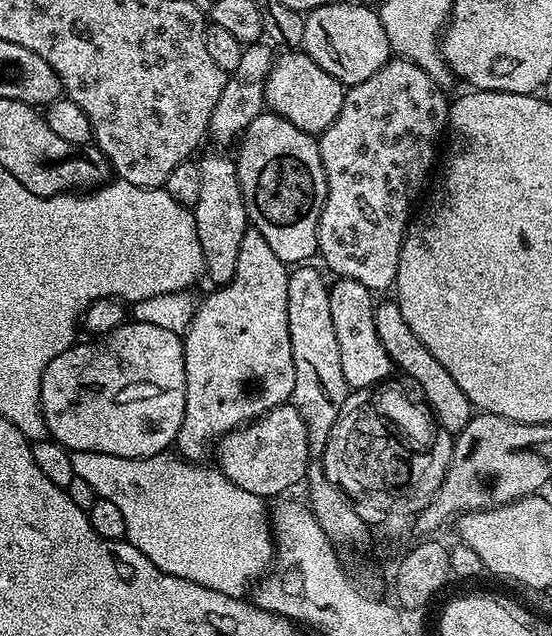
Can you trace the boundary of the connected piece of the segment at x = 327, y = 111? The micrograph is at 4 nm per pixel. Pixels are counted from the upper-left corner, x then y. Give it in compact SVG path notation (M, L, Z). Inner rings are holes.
M282 52L273 59L266 77L266 106L269 113L284 116L296 128L309 134L320 136L336 120L346 95L341 82L338 82L316 60L304 52Z

